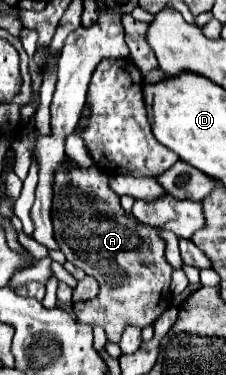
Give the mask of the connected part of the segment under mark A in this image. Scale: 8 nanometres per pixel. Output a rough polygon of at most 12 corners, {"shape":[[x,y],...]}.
{"shape":[[60,168],[54,232],[100,282],[80,322],[119,343],[168,310],[172,266],[98,168]]}

